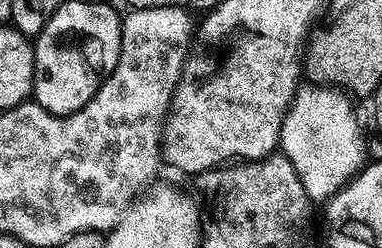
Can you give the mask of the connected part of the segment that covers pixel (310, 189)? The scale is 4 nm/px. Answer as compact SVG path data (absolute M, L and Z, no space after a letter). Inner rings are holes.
M330 85L322 87L299 86L290 112L286 114L280 151L292 161L304 193L312 201L329 201L332 196L345 186L364 166L366 159L366 139L358 128L358 119L354 116L354 107L345 94L334 91Z

